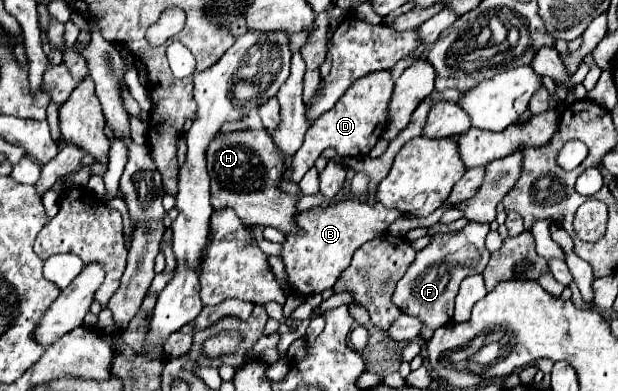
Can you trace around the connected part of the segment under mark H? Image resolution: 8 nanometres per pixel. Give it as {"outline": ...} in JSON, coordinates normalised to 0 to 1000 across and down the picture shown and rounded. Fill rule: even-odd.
{"outline":[[[396,330],[396,335],[377,335],[377,340],[354,340],[335,376],[335,437],[341,453],[341,524],[348,540],[358,535],[377,535],[380,550],[396,575],[439,575],[458,596],[481,591],[477,581],[477,519],[484,514],[481,499],[464,499],[451,483],[455,468],[455,432],[458,407],[445,381],[445,366],[432,330]]]}

